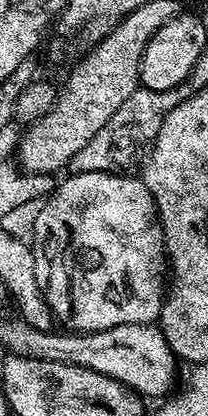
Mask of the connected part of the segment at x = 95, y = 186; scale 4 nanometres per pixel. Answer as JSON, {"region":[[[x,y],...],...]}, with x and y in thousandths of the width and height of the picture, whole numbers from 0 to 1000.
{"region":[[[442,411],[399,418],[341,416],[298,440],[279,438],[255,450],[250,464],[202,486],[192,510],[163,531],[163,546],[183,553],[183,582],[202,582],[202,620],[279,620],[279,601],[298,601],[298,620],[317,630],[341,627],[341,639],[361,639],[361,688],[346,712],[361,714],[361,728],[346,743],[346,762],[380,796],[447,798],[548,788],[558,781],[707,781],[740,779],[774,767],[779,728],[788,724],[788,678],[779,688],[779,656],[808,649],[808,613],[798,608],[798,577],[779,567],[779,536],[750,522],[740,502],[740,474],[721,469],[721,454],[707,452],[678,425],[644,423],[606,413],[529,416],[519,411]]]}

